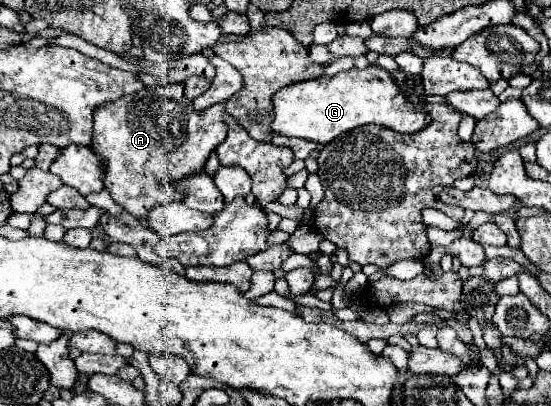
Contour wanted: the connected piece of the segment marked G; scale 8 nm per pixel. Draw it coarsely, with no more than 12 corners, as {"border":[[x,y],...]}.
{"border":[[375,65],[273,95],[271,131],[329,143],[361,127],[417,133],[415,109]]}

